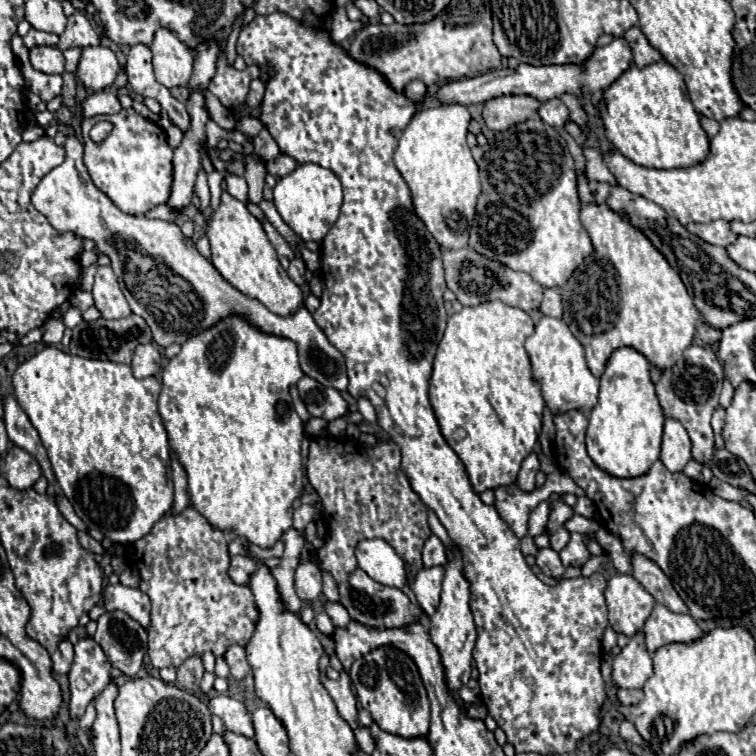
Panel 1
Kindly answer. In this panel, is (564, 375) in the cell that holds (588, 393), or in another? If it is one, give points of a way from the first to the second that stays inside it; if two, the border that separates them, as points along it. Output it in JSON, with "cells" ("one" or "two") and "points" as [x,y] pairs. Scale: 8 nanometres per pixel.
{"cells":"one","points":[[575,398]]}

